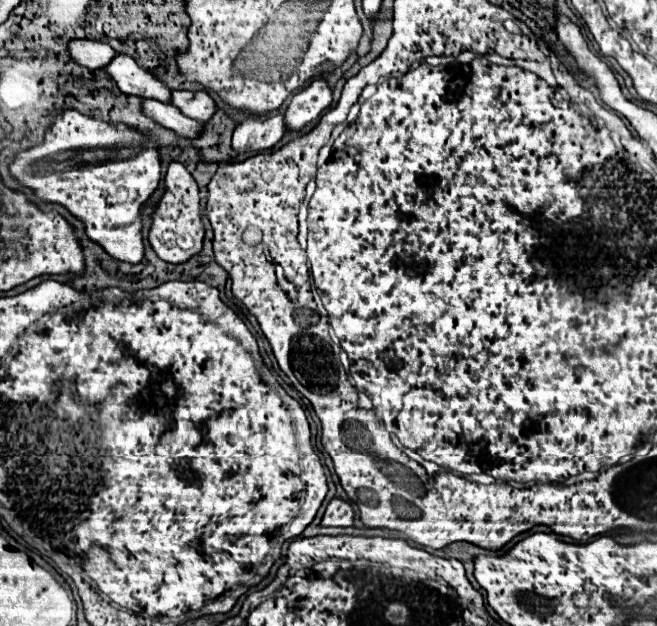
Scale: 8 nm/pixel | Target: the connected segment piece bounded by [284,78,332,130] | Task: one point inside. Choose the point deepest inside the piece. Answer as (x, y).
(308, 103)

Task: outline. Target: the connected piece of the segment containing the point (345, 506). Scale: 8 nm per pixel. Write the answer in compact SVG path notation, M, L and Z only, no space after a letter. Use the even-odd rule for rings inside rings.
M332 498L330 504L326 506L322 526L342 526L342 528L346 528L346 526L352 526L352 520L354 520L352 506L342 498Z

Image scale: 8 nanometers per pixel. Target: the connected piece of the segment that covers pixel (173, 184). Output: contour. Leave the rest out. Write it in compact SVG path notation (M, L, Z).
M172 162L168 166L166 192L152 216L154 222L150 228L150 244L164 262L184 264L192 256L200 254L202 242L204 242L204 224L200 218L200 196L198 194L200 194L200 190L198 190L192 174L180 162Z

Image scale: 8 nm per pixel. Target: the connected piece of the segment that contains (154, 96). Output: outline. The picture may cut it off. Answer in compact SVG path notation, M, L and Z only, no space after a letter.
M118 54L116 60L112 60L112 64L104 70L112 76L112 80L118 84L118 88L124 94L134 94L146 100L150 98L150 100L170 104L172 90L166 84L162 84L154 74L138 66L134 58L126 54Z

